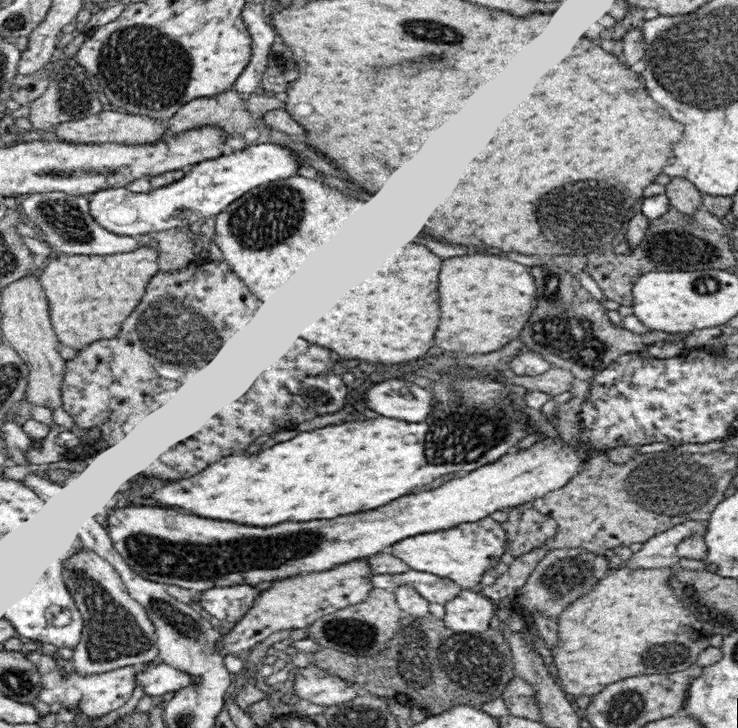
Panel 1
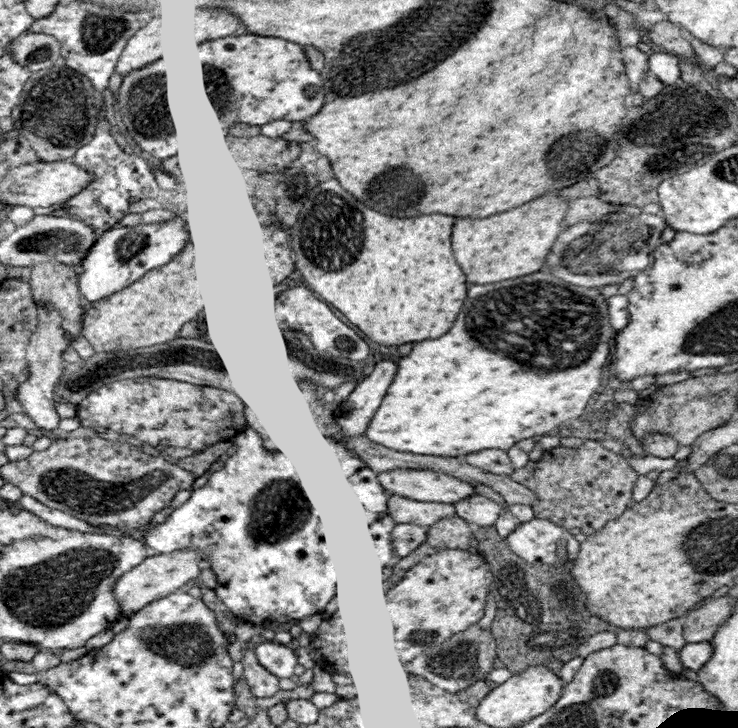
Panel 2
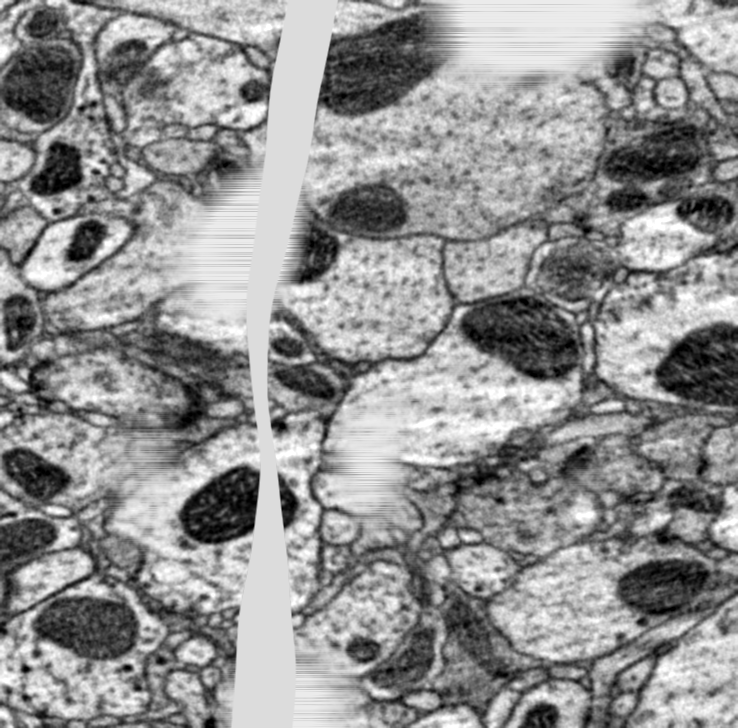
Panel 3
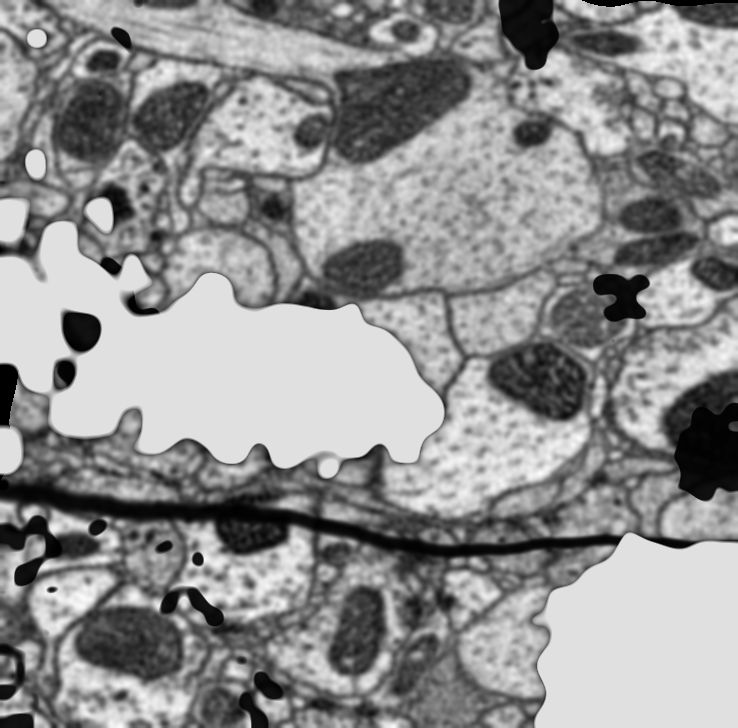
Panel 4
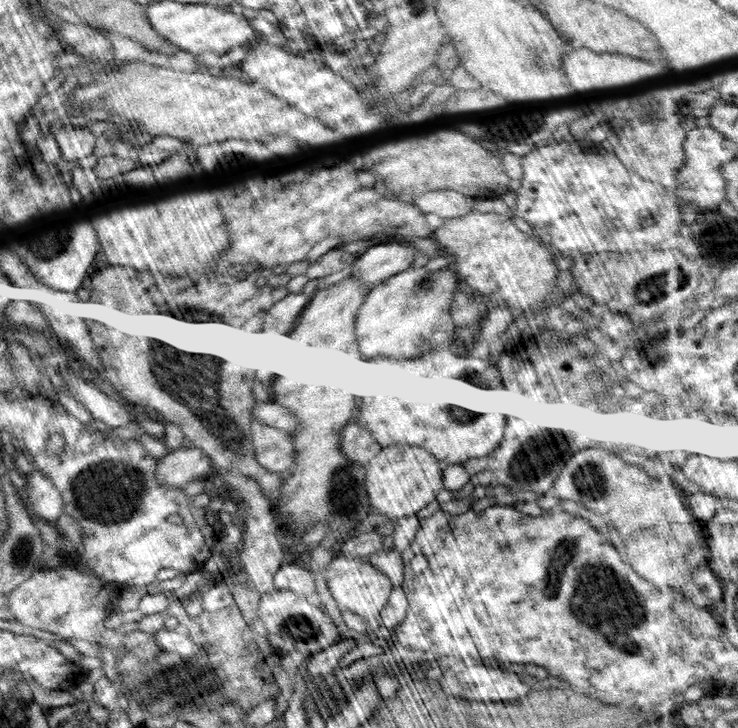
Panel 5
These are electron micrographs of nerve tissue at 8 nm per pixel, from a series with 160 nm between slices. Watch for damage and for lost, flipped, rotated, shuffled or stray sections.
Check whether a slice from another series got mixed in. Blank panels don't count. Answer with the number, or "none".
5

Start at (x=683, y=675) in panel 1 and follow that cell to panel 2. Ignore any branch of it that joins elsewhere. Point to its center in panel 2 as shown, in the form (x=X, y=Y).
(x=701, y=624)

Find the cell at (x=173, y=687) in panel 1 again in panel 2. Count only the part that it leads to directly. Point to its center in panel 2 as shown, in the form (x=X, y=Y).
(x=279, y=661)

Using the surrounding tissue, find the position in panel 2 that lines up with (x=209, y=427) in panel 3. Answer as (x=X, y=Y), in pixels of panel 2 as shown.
(x=233, y=437)

